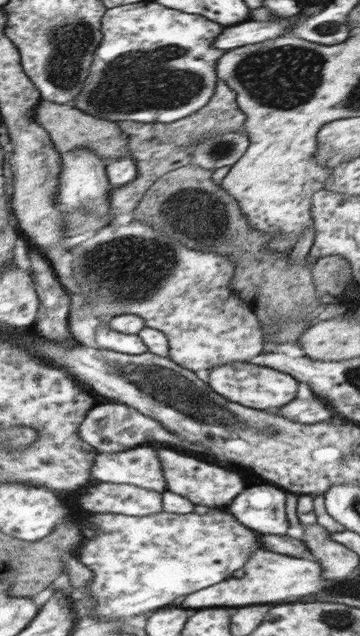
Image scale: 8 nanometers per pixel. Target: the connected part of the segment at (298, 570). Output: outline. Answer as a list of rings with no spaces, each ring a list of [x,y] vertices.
[[[263,548],[256,549],[253,556],[250,556],[249,563],[246,563],[244,577],[236,579],[232,577],[230,581],[222,581],[222,585],[214,585],[210,589],[202,589],[198,593],[186,596],[186,601],[178,601],[172,607],[182,607],[182,609],[206,609],[206,607],[244,607],[244,605],[262,605],[264,603],[280,603],[290,597],[304,597],[304,595],[314,595],[318,592],[336,593],[334,587],[342,584],[330,584],[321,577],[322,565],[313,559],[290,557],[265,551]]]

